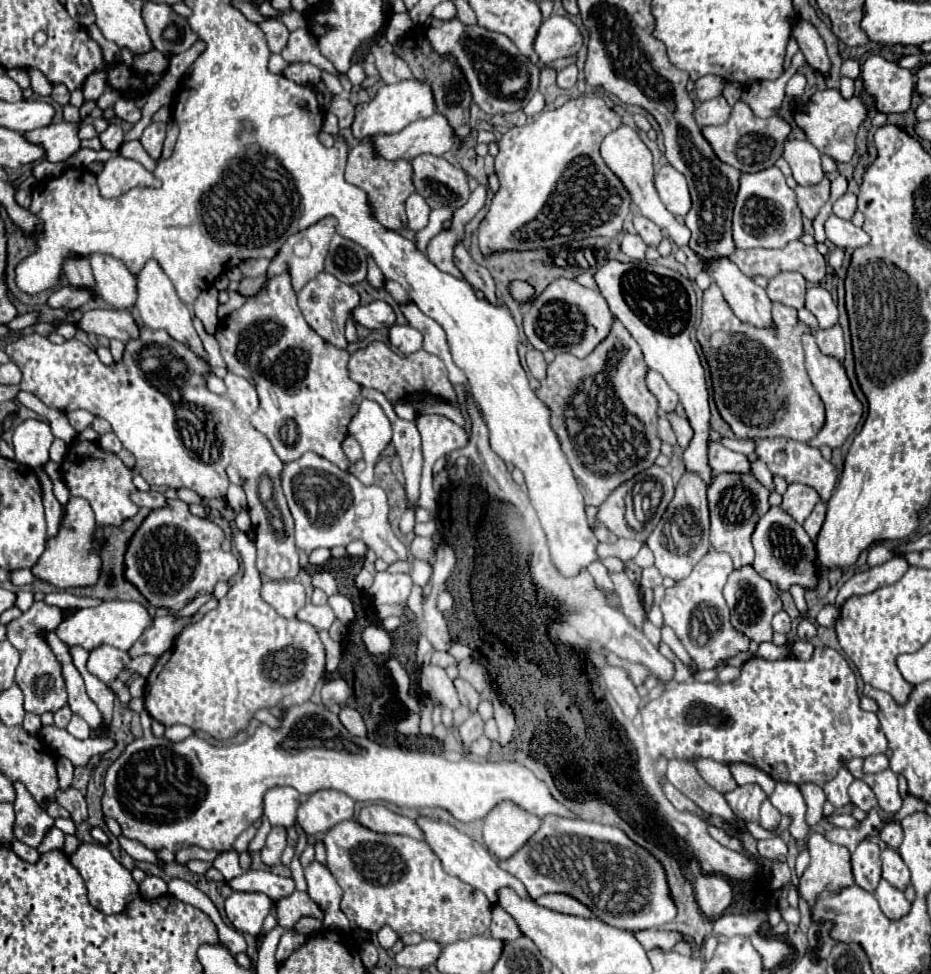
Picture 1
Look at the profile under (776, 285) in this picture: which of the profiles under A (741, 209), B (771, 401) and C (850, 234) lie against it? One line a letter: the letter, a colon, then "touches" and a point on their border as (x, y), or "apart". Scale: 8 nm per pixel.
A: apart
B: touches (785, 305)
C: apart

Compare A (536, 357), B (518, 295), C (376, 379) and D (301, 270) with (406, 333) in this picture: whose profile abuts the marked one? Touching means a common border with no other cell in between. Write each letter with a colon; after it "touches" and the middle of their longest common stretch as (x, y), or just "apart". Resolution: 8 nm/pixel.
A: apart
B: apart
C: touches (401, 353)
D: apart

